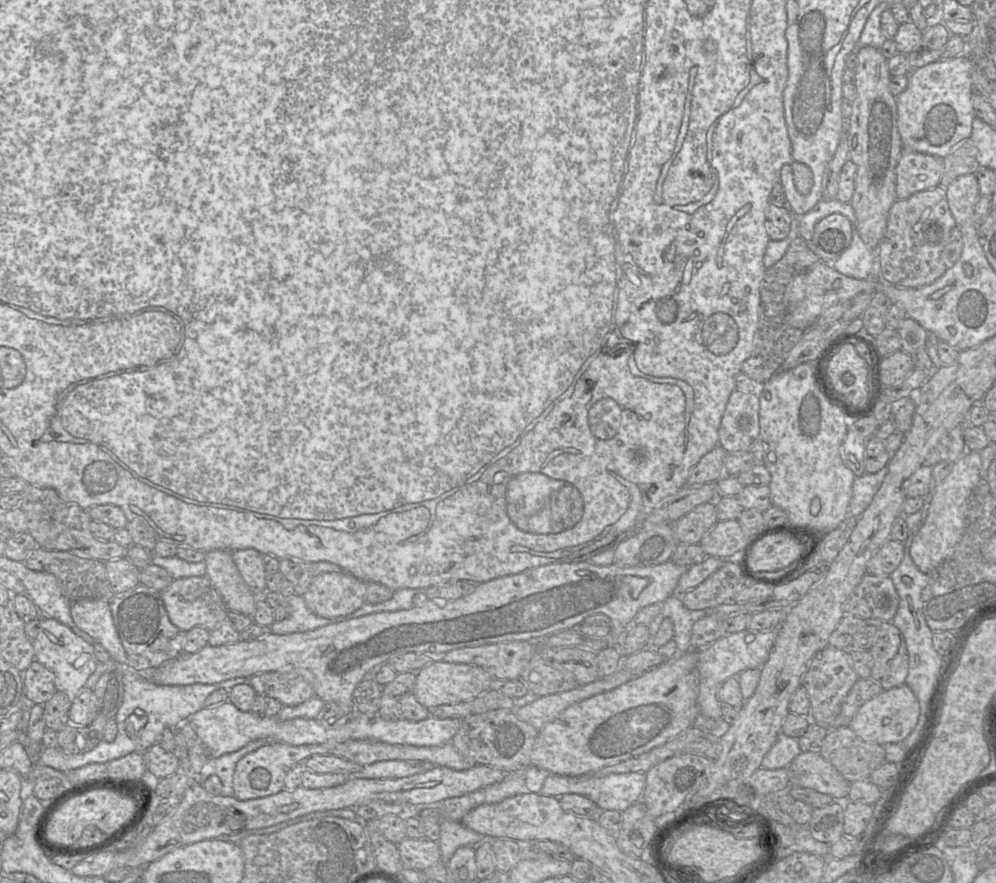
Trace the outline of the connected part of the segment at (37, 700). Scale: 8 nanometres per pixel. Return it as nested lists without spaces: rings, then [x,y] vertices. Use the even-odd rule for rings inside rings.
[[[37,660],[22,672],[22,682],[24,695],[33,704],[44,704],[56,692],[53,671]]]

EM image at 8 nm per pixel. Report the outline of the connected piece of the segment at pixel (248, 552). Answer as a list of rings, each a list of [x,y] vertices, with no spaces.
[[[246,548],[235,550],[231,555],[250,590],[261,597],[267,591],[263,553],[253,548]]]

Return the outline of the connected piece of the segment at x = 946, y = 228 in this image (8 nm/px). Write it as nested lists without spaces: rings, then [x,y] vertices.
[[[936,186],[912,194],[906,199],[897,199],[891,206],[885,234],[876,249],[879,260],[879,277],[899,287],[919,288],[933,283],[948,269],[943,260],[943,248],[956,221],[949,209],[946,189]]]

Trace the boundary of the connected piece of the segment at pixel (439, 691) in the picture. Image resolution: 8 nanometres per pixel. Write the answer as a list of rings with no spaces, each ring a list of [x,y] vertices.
[[[434,660],[416,672],[416,682],[412,693],[426,708],[456,704],[473,699],[489,690],[492,679],[488,671],[477,665]]]

